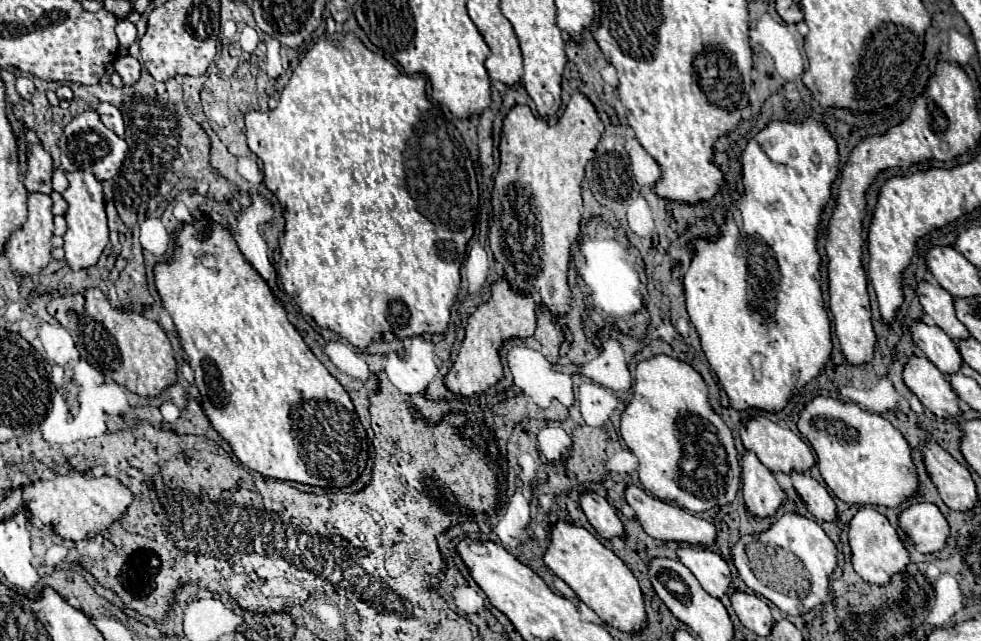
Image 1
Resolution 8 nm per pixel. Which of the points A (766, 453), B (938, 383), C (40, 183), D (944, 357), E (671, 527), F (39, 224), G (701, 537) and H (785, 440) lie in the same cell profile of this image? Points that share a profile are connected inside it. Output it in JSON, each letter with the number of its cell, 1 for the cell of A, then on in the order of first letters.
{"A":1,"B":2,"C":3,"D":4,"E":5,"F":6,"G":5,"H":1}

